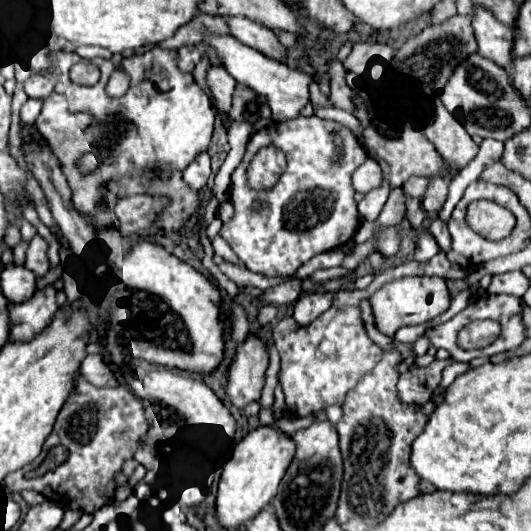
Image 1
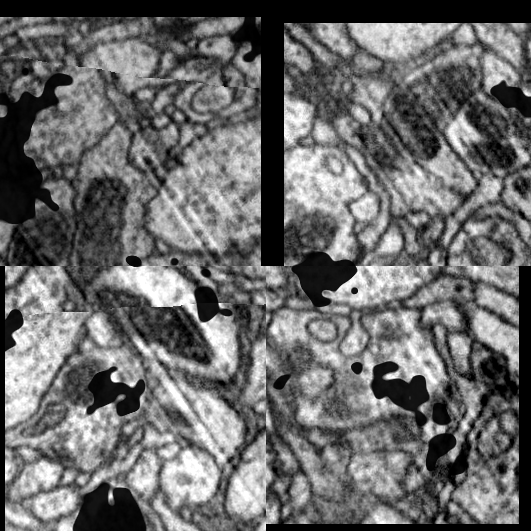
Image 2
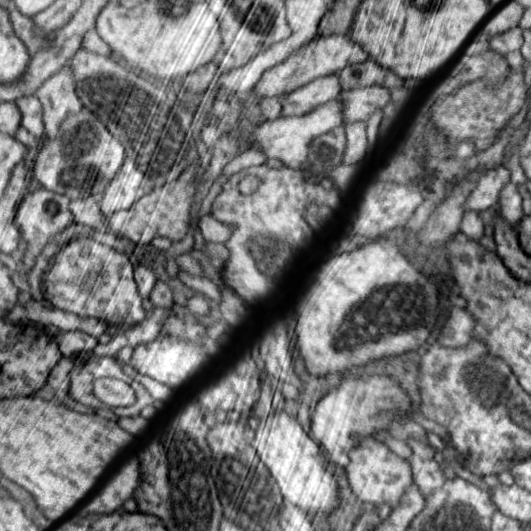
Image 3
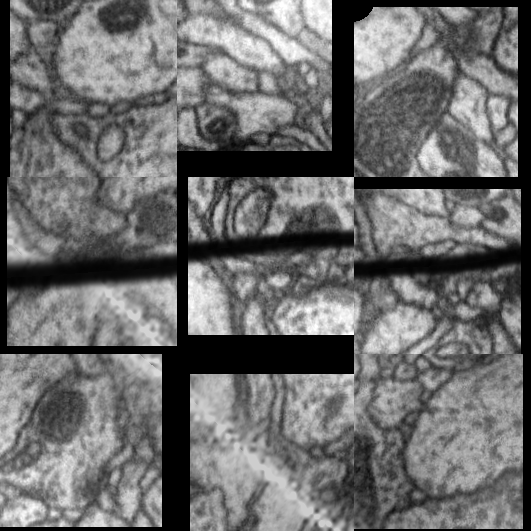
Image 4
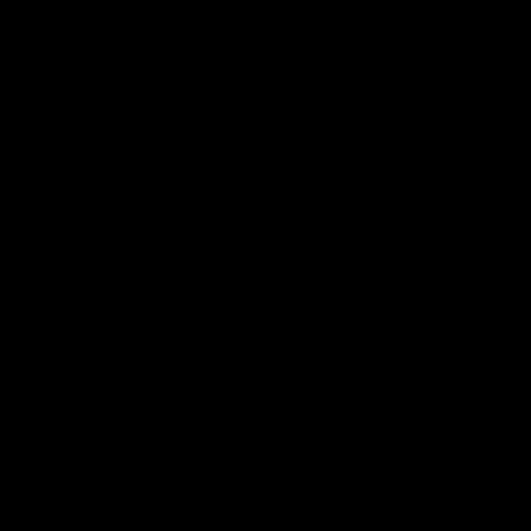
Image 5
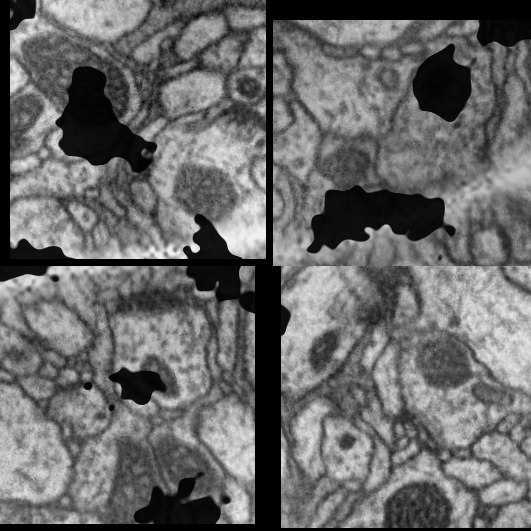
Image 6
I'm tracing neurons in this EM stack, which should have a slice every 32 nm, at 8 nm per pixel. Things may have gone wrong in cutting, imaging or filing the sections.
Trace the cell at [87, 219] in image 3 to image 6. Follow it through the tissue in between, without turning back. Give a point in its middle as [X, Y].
[16, 167]

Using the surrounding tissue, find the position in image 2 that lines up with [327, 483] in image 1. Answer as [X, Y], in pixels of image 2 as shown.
[59, 241]

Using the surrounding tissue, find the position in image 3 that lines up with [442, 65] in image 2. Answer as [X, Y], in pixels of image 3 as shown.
[119, 77]

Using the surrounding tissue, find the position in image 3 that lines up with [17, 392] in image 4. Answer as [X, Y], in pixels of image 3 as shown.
[529, 358]

